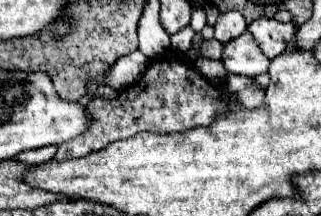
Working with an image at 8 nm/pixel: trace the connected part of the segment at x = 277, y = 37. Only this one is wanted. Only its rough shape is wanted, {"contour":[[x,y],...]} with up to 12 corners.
{"contour":[[257,18],[247,30],[269,58],[283,54],[295,24]]}

